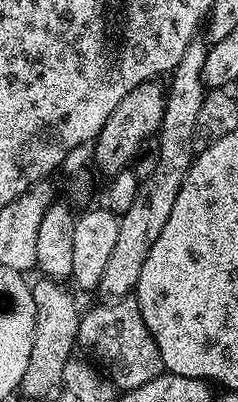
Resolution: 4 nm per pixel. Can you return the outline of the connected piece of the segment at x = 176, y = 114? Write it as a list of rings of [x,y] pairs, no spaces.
[[[203,38],[192,39],[190,45],[186,45],[186,53],[182,53],[182,61],[178,61],[176,68],[170,72],[172,84],[167,84],[166,87],[164,116],[160,122],[158,142],[155,144],[158,149],[158,165],[155,167],[154,173],[150,173],[150,177],[140,180],[140,188],[133,203],[130,204],[130,209],[126,209],[126,213],[119,216],[118,237],[115,238],[114,249],[110,252],[110,258],[102,273],[102,281],[99,285],[99,290],[108,294],[105,296],[126,297],[135,292],[138,277],[142,277],[142,265],[146,265],[146,257],[150,257],[150,248],[154,245],[154,241],[158,241],[158,233],[162,233],[162,228],[166,226],[166,221],[170,218],[170,212],[174,210],[178,189],[182,189],[182,181],[186,181],[186,173],[197,154],[194,149],[194,137],[196,136],[198,109],[202,109],[202,101],[206,94],[204,66],[206,65],[208,49],[209,44]]]

